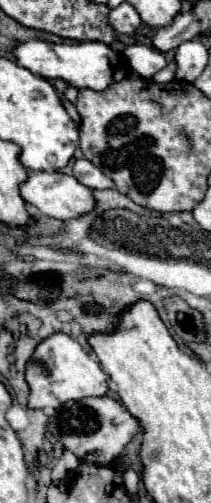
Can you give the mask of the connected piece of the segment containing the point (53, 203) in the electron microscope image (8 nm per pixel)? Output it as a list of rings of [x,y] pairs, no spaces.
[[[53,171],[53,173],[29,173],[27,181],[21,183],[19,187],[19,193],[23,197],[23,201],[31,207],[35,207],[41,215],[47,215],[47,217],[55,217],[55,219],[73,219],[73,217],[79,217],[83,213],[89,213],[93,207],[95,207],[95,199],[93,199],[93,193],[89,187],[81,185],[73,175],[65,175],[65,173],[59,173],[59,171]]]

